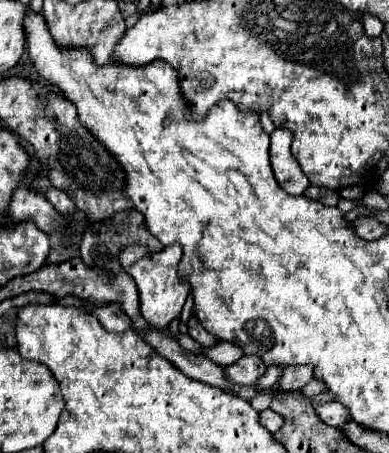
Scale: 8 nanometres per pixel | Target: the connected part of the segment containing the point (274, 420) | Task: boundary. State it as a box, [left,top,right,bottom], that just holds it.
[260,409,284,433]

